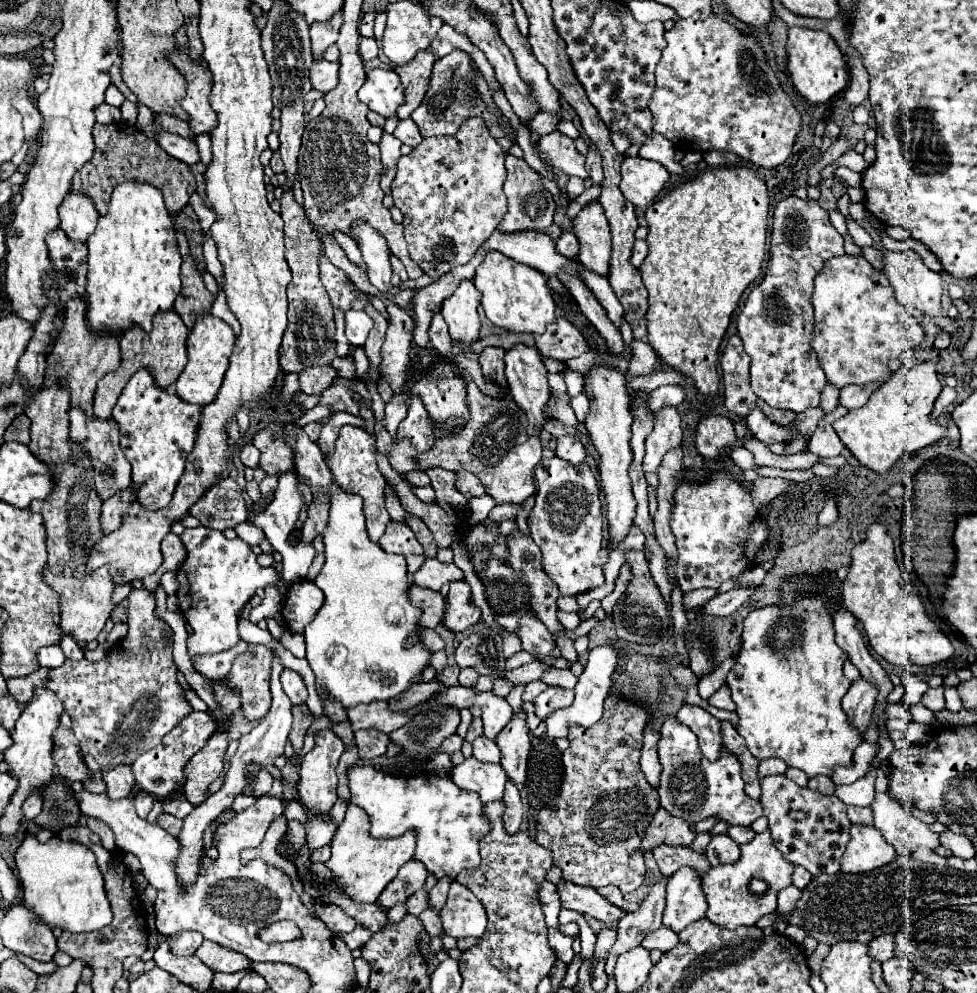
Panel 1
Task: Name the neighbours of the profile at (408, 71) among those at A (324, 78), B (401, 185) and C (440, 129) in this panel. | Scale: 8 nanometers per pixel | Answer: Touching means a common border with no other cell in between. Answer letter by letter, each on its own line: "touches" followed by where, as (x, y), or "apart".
A: apart
B: apart
C: touches (426, 91)

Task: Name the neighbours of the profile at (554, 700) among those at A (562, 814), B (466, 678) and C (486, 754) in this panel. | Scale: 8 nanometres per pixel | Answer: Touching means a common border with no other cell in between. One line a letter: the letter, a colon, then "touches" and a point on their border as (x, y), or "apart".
A: apart
B: apart
C: apart

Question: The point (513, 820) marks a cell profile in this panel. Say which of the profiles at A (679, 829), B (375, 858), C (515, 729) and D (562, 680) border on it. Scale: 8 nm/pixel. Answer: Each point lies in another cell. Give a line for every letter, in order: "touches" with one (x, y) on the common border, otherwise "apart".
A: apart
B: apart
C: touches (512, 781)
D: apart

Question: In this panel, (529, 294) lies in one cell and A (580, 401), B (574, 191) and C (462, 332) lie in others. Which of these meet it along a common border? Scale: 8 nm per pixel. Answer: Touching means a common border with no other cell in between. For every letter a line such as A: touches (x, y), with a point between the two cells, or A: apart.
A: apart
B: apart
C: touches (478, 290)

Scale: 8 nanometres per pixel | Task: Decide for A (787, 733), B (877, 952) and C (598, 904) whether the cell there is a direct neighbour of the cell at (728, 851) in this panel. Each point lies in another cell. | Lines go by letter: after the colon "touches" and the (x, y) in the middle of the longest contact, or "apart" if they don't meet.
A: apart
B: apart
C: apart

